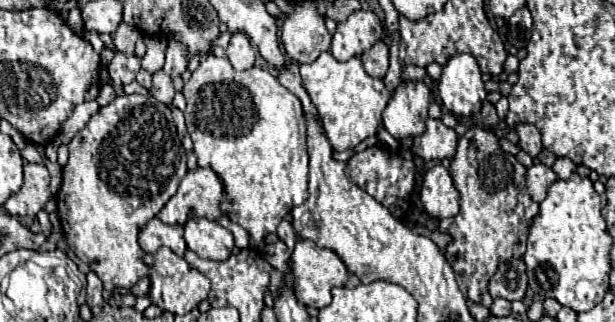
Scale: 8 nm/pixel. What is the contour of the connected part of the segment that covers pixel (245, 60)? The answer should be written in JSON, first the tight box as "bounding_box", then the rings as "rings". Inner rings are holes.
{"bounding_box":[227,33,257,71],"rings":[[[233,33],[229,47],[227,47],[227,59],[231,61],[235,71],[245,71],[251,69],[255,63],[255,55],[257,51],[253,49],[249,37],[245,33]]]}

